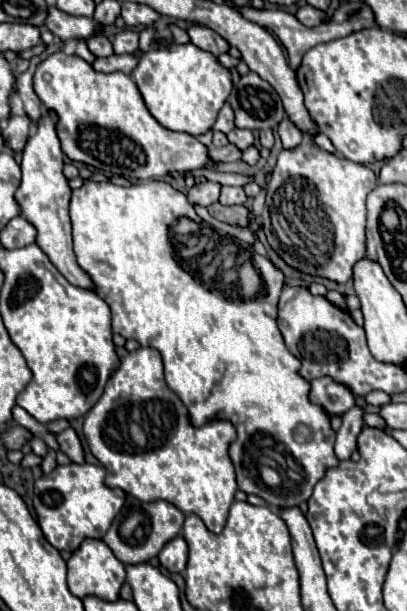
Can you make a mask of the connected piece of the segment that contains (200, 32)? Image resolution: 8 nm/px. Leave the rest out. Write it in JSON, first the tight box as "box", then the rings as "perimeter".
{"box":[186,25,230,55],"perimeter":[[[190,25],[190,27],[186,29],[186,33],[188,33],[190,41],[192,41],[196,47],[206,49],[206,51],[210,51],[210,53],[214,53],[214,55],[226,53],[226,51],[230,49],[230,45],[228,45],[216,31],[212,31],[212,29],[204,27],[204,25]]]}

